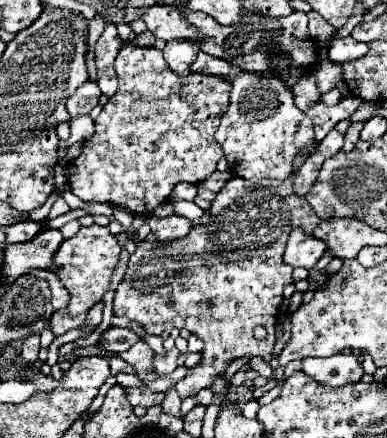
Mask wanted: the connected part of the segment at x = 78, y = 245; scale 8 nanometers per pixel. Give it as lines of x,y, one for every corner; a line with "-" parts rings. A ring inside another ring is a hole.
90,225
90,227
82,227
78,231
76,237
64,241
54,257
54,265
56,265
56,275
60,277
62,285
70,291
70,305
64,311
56,311
50,317
50,327
54,331
54,335
64,335
66,331
80,327
86,319
86,313
92,309
92,305
96,301
102,299
102,295
108,291
110,285
110,277
114,273
114,267
118,263
120,257
120,245
116,235
112,235
108,231
108,227
100,227
100,225

